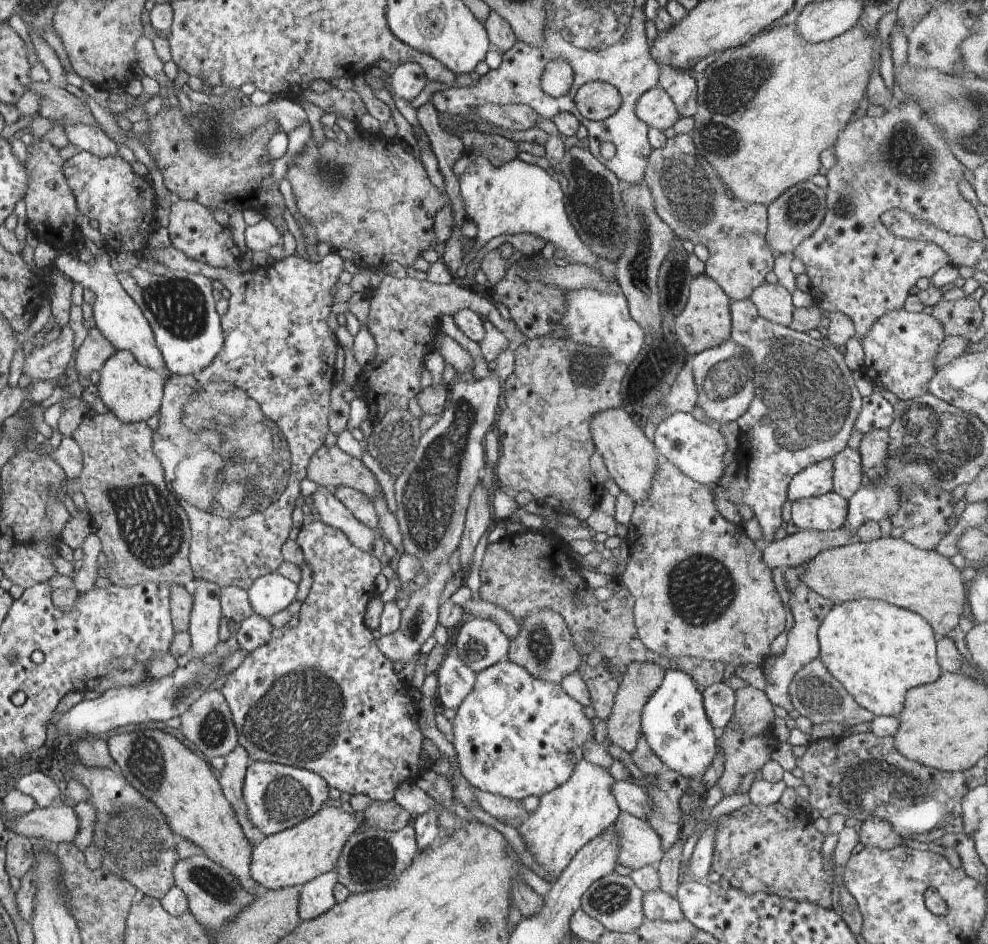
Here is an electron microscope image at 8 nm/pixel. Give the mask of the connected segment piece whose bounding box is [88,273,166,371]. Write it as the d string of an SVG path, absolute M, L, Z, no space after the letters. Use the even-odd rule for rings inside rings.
M102 273L100 278L92 276L88 284L90 284L90 290L97 297L92 306L93 319L96 322L96 328L106 337L106 340L113 344L117 351L122 349L133 351L139 363L155 371L160 371L166 367L164 355L161 353L157 342L154 342L153 328L150 328L142 310L134 301L134 298L126 292L116 274Z

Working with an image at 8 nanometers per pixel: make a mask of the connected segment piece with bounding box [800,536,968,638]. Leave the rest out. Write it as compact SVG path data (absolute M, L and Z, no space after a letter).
M892 536L880 537L872 542L860 541L824 549L806 564L800 578L810 590L824 598L829 598L835 604L854 599L878 599L911 610L930 623L938 638L954 630L960 622L960 616L968 613L968 582L964 583L962 571L938 551L922 550Z

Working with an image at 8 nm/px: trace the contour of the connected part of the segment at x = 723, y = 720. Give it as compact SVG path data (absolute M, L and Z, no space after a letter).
M724 682L707 686L702 691L706 716L715 729L723 729L733 720L737 696Z

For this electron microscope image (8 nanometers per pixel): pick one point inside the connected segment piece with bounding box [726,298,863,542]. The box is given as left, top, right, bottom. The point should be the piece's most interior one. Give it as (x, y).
(806, 404)

